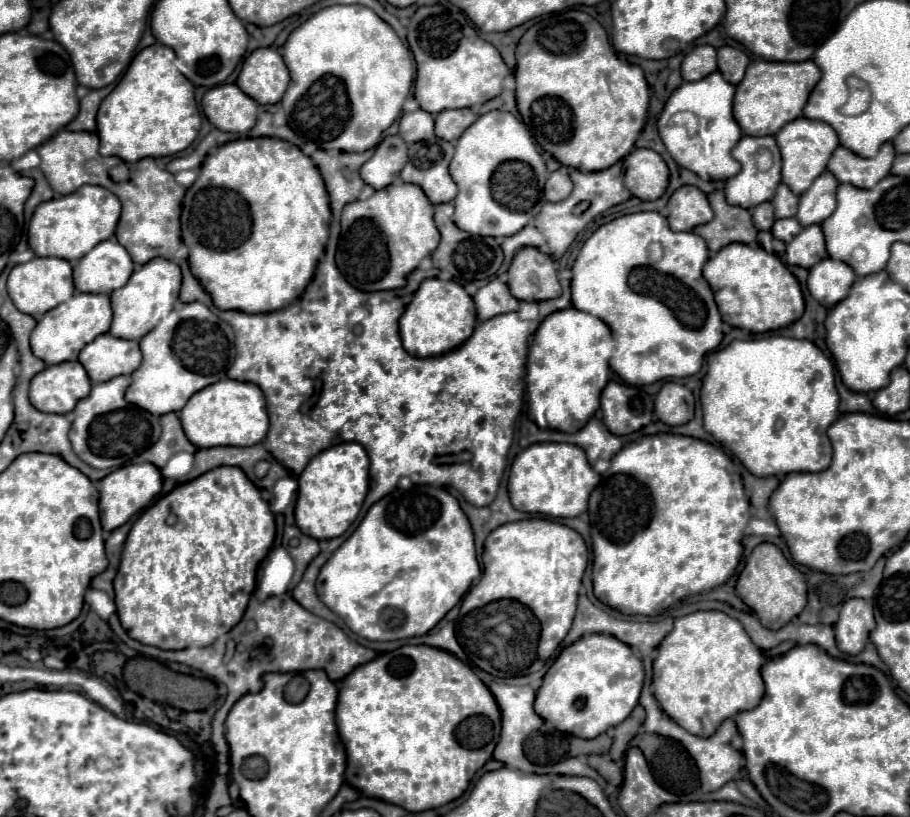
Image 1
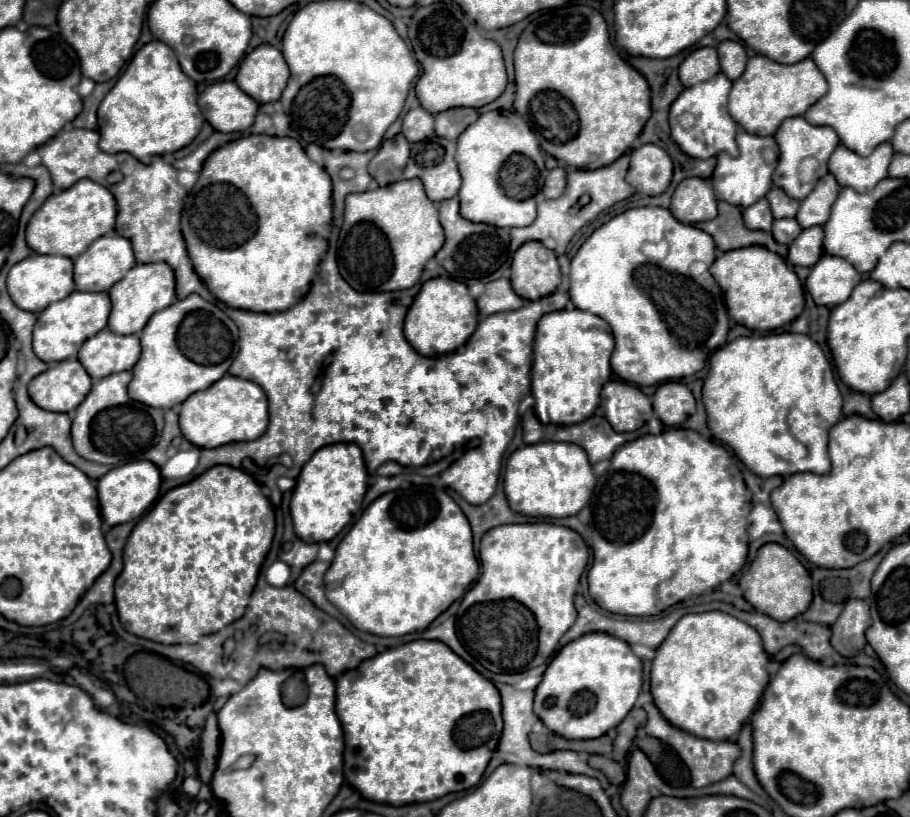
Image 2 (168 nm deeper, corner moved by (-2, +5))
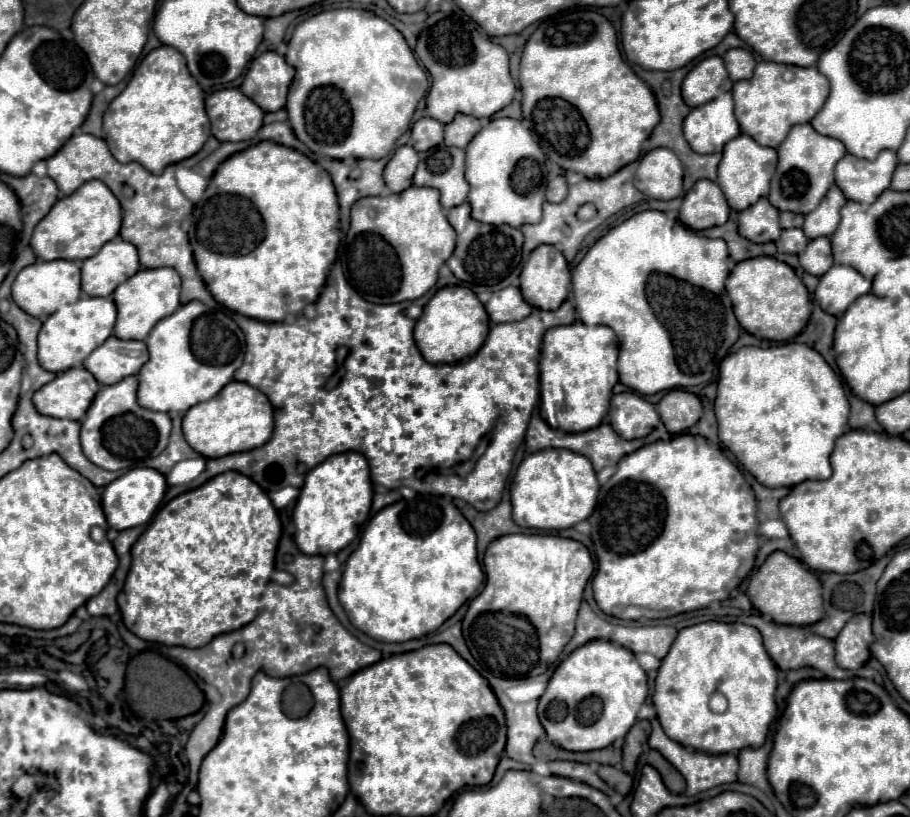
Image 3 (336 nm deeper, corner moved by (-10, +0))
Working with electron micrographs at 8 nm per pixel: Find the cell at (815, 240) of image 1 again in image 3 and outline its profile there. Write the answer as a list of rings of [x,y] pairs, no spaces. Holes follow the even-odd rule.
[[[829,237],[811,239],[807,245],[807,251],[803,251],[803,255],[799,255],[799,263],[807,273],[821,277],[833,265]]]

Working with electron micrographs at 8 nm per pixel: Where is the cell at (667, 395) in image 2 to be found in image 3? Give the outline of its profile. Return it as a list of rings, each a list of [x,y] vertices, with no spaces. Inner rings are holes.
[[[673,389],[657,403],[657,411],[667,431],[677,435],[699,421],[703,413],[703,405],[693,393],[683,389]]]

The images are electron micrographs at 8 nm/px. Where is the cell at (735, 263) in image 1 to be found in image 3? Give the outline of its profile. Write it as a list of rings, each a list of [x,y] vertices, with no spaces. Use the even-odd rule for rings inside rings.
[[[753,257],[739,261],[727,277],[725,289],[731,297],[739,325],[759,339],[789,341],[807,325],[811,315],[811,297],[807,287],[787,263],[777,261],[775,257]]]

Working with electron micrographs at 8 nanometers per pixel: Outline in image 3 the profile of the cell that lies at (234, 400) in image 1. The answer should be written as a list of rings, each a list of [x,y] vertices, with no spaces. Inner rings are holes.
[[[231,381],[215,399],[197,403],[183,417],[183,435],[191,447],[203,457],[215,459],[229,453],[251,451],[265,445],[273,433],[273,407],[269,399],[255,387]]]

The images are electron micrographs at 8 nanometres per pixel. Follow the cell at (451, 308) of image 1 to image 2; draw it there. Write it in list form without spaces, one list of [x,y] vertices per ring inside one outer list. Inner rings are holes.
[[[447,276],[431,278],[423,284],[421,292],[417,294],[413,306],[407,312],[405,318],[405,338],[409,344],[423,356],[437,356],[437,354],[449,354],[463,346],[469,336],[475,332],[479,322],[475,300],[471,298],[467,286],[463,282],[457,282]]]

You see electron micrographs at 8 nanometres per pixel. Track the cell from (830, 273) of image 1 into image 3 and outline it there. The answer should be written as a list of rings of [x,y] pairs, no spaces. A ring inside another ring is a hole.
[[[833,265],[827,275],[819,279],[815,289],[815,301],[825,313],[841,317],[843,311],[861,295],[871,291],[871,281],[859,275],[853,267]]]

